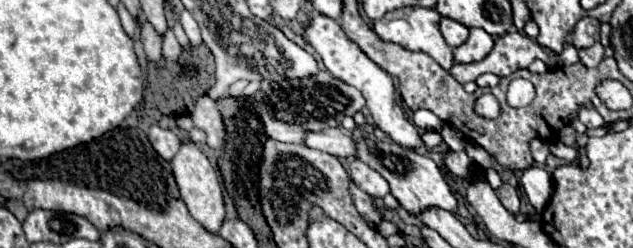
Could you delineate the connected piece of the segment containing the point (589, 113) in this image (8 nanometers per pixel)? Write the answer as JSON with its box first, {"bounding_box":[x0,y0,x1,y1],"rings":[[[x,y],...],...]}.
{"bounding_box":[578,108,604,128],"rings":[[[580,108],[578,110],[578,120],[586,126],[586,128],[598,128],[598,126],[604,126],[604,118],[594,110],[594,108]]]}

